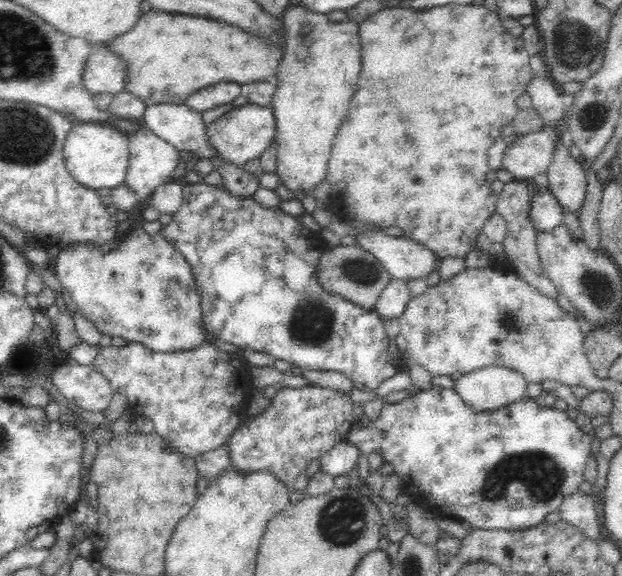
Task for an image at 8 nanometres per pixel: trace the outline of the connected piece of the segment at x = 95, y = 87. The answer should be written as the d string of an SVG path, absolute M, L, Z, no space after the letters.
M98 47L93 49L87 57L82 83L91 95L109 92L113 95L123 91L126 64L117 54Z

